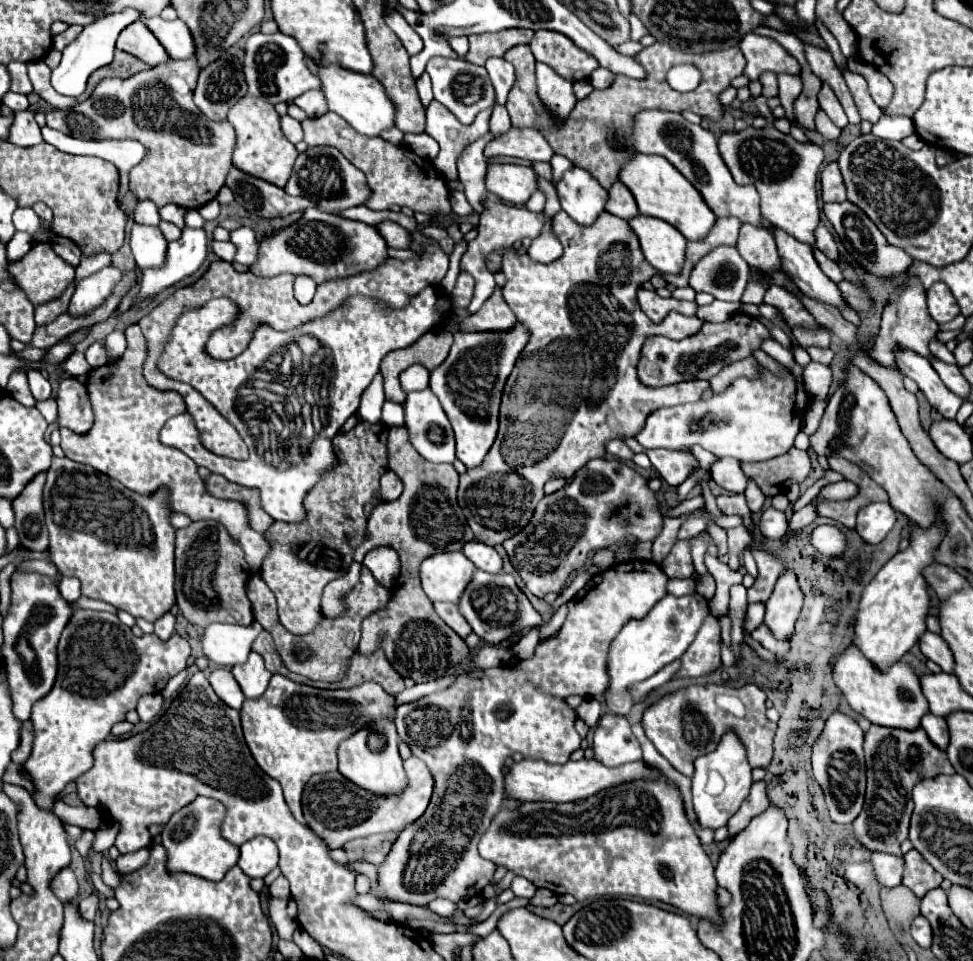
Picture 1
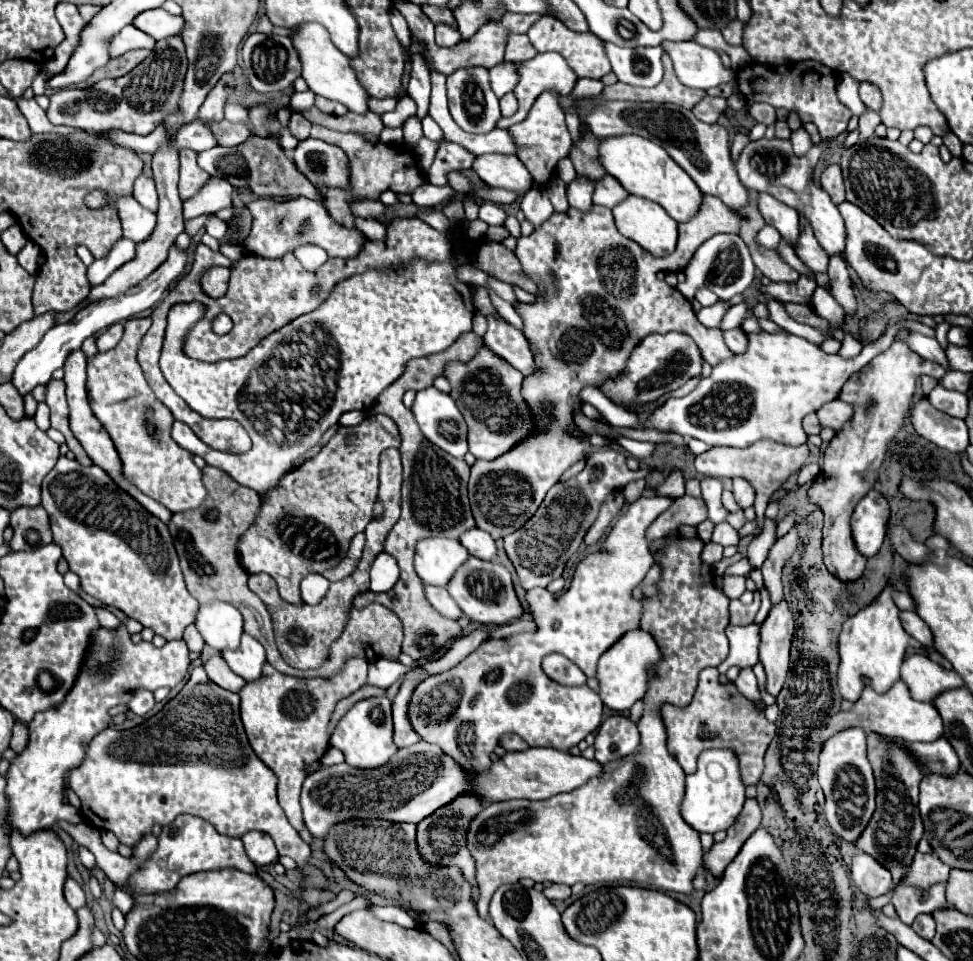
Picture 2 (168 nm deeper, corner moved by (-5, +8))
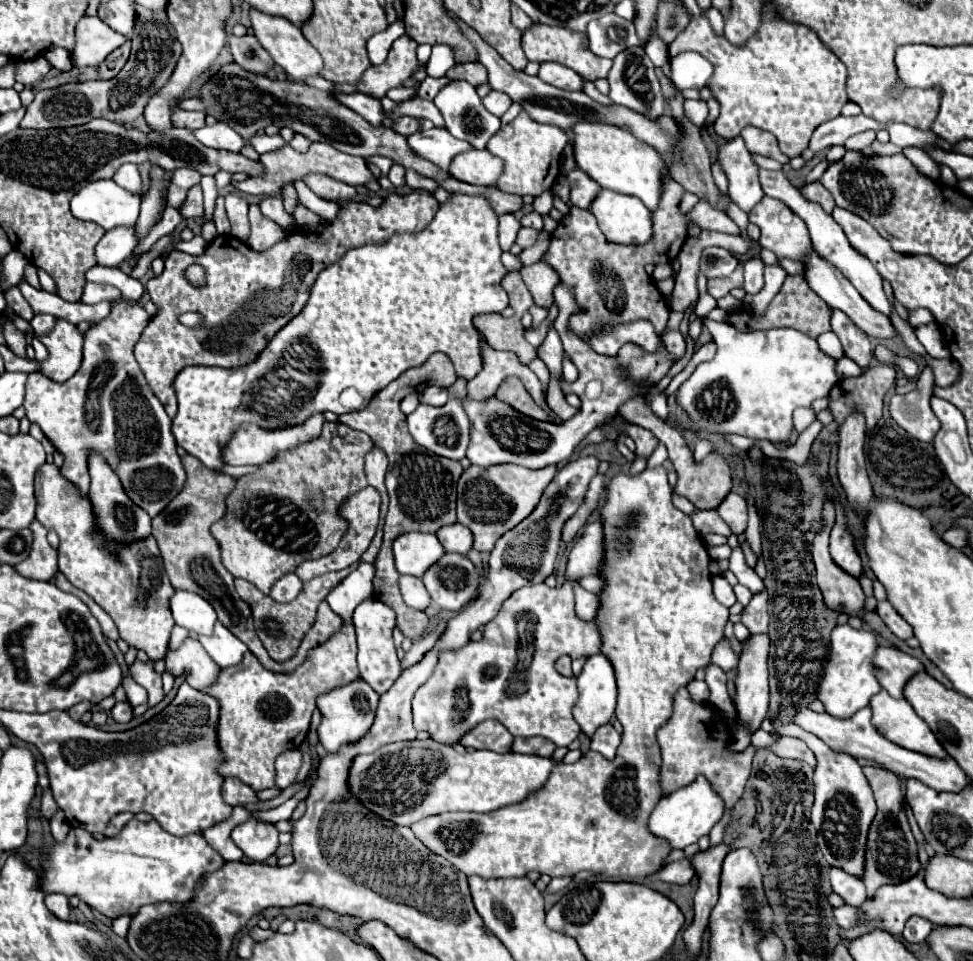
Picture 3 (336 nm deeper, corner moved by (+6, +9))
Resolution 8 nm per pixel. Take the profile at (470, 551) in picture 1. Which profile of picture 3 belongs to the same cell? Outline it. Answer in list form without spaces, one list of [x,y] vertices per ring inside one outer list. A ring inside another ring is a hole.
[[[451,523],[451,525],[443,525],[441,529],[437,529],[437,539],[441,541],[441,545],[445,547],[445,551],[453,551],[453,553],[461,553],[465,555],[471,549],[471,541],[473,535],[469,533],[469,529],[461,523]]]

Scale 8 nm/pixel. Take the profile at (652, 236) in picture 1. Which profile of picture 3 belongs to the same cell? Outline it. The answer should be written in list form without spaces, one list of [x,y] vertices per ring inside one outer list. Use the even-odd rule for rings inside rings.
[[[601,189],[589,211],[595,215],[603,235],[613,243],[641,245],[653,233],[651,211],[637,197]]]

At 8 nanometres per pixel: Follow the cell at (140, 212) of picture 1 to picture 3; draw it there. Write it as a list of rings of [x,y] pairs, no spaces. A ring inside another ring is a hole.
[[[133,163],[121,165],[117,169],[117,173],[113,175],[113,181],[131,193],[141,193],[141,177],[139,177],[137,165],[133,165]]]

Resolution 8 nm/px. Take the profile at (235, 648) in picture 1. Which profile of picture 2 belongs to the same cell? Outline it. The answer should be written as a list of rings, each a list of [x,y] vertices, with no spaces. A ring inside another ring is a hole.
[[[212,602],[208,606],[200,606],[194,624],[204,642],[218,652],[236,650],[240,646],[240,638],[244,634],[244,618],[232,604]]]

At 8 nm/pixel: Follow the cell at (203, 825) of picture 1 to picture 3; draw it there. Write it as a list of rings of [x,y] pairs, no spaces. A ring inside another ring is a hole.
[[[131,819],[119,835],[107,839],[93,839],[83,829],[71,829],[63,843],[55,843],[43,857],[39,887],[43,893],[63,893],[65,897],[79,897],[91,909],[109,919],[121,915],[137,915],[139,907],[173,901],[187,903],[195,897],[197,885],[207,873],[223,867],[223,857],[209,847],[203,835],[173,837],[157,825],[157,821],[141,823]]]

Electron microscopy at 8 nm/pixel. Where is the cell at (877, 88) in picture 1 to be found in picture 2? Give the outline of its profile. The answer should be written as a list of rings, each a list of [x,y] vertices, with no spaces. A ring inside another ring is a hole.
[[[862,82],[860,84],[860,98],[862,98],[862,102],[866,104],[866,106],[870,106],[872,110],[880,110],[880,106],[882,106],[882,94],[880,94],[880,88],[876,88],[874,84],[870,84],[870,82]]]

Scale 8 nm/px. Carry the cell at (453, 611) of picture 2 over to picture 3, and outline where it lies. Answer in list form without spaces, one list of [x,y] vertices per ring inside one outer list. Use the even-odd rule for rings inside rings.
[[[399,575],[399,591],[403,601],[413,609],[425,609],[429,607],[429,593],[425,593],[425,585],[419,577],[413,575]]]

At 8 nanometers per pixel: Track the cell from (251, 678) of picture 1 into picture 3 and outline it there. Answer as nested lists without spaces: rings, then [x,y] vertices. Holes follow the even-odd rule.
[[[215,623],[215,631],[211,637],[201,635],[199,643],[219,667],[235,667],[247,653],[247,647],[221,623]]]

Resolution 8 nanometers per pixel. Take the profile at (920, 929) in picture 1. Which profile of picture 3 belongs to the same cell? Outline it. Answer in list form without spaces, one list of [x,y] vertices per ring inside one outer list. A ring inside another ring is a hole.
[[[911,917],[905,925],[905,931],[903,931],[903,937],[905,941],[909,943],[923,943],[927,939],[927,935],[931,933],[933,929],[933,923],[929,919],[923,919],[923,917]]]

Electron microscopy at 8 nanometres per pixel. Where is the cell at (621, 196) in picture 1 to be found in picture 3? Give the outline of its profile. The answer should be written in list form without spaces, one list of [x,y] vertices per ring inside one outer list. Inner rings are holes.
[[[577,167],[563,175],[567,177],[569,187],[571,187],[571,205],[589,209],[589,205],[593,203],[593,197],[601,191],[601,187],[595,181],[589,181],[589,177],[585,177],[585,173],[581,173],[581,169]]]

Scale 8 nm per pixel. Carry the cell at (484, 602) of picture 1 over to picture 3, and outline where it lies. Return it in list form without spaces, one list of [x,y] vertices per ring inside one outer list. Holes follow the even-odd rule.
[[[445,553],[421,579],[433,603],[447,611],[461,611],[479,593],[481,581],[475,565],[459,553]]]

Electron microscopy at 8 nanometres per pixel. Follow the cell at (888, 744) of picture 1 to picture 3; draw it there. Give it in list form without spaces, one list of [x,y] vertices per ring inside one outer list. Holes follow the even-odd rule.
[[[863,767],[863,773],[877,801],[877,815],[869,829],[867,855],[865,855],[865,887],[867,887],[869,897],[873,897],[873,893],[881,885],[893,885],[893,883],[909,881],[911,877],[915,877],[921,869],[921,863],[917,857],[917,843],[915,843],[915,837],[911,833],[909,821],[903,809],[899,777],[879,767]]]

